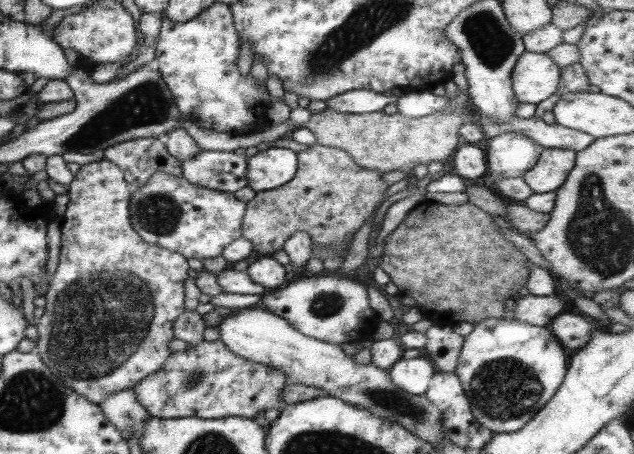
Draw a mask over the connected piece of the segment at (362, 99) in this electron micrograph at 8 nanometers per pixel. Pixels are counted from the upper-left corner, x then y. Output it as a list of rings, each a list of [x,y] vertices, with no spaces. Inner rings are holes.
[[[357,89],[328,98],[325,102],[326,106],[335,112],[363,114],[380,112],[394,100],[395,96],[392,94],[385,96],[369,89]]]

